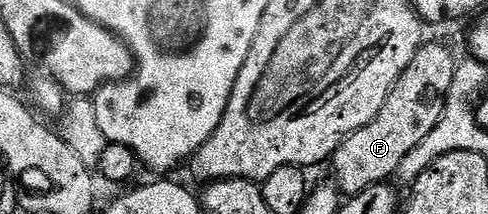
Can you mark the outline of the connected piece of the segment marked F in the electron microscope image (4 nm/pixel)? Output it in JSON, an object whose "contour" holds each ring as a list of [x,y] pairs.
{"contour":[[[424,42],[419,51],[409,61],[409,69],[401,73],[397,85],[385,97],[385,105],[381,105],[381,113],[369,121],[361,129],[357,129],[335,150],[335,154],[329,160],[329,167],[335,170],[334,186],[338,187],[344,196],[350,197],[369,189],[378,183],[387,183],[388,180],[398,172],[401,160],[421,142],[431,130],[437,121],[441,121],[441,113],[447,104],[447,94],[449,85],[453,85],[453,73],[455,72],[456,56],[451,56],[451,51],[443,43]]]}

